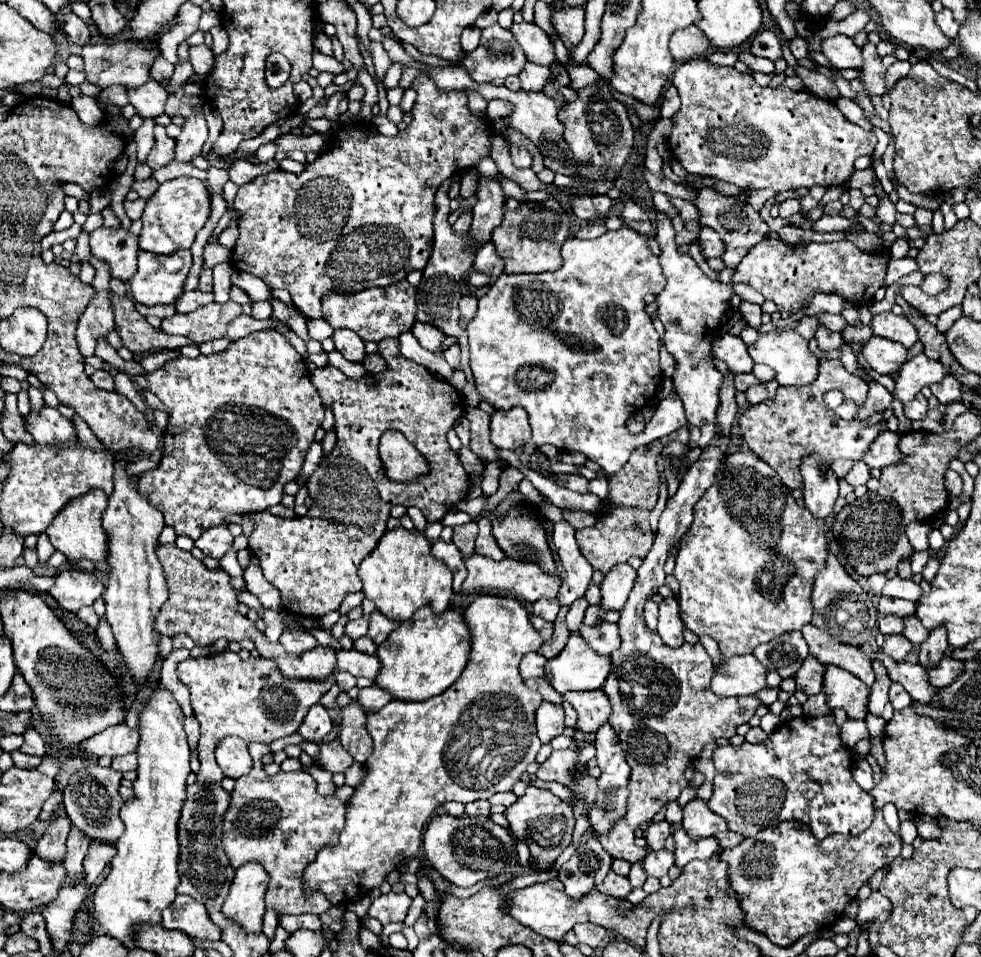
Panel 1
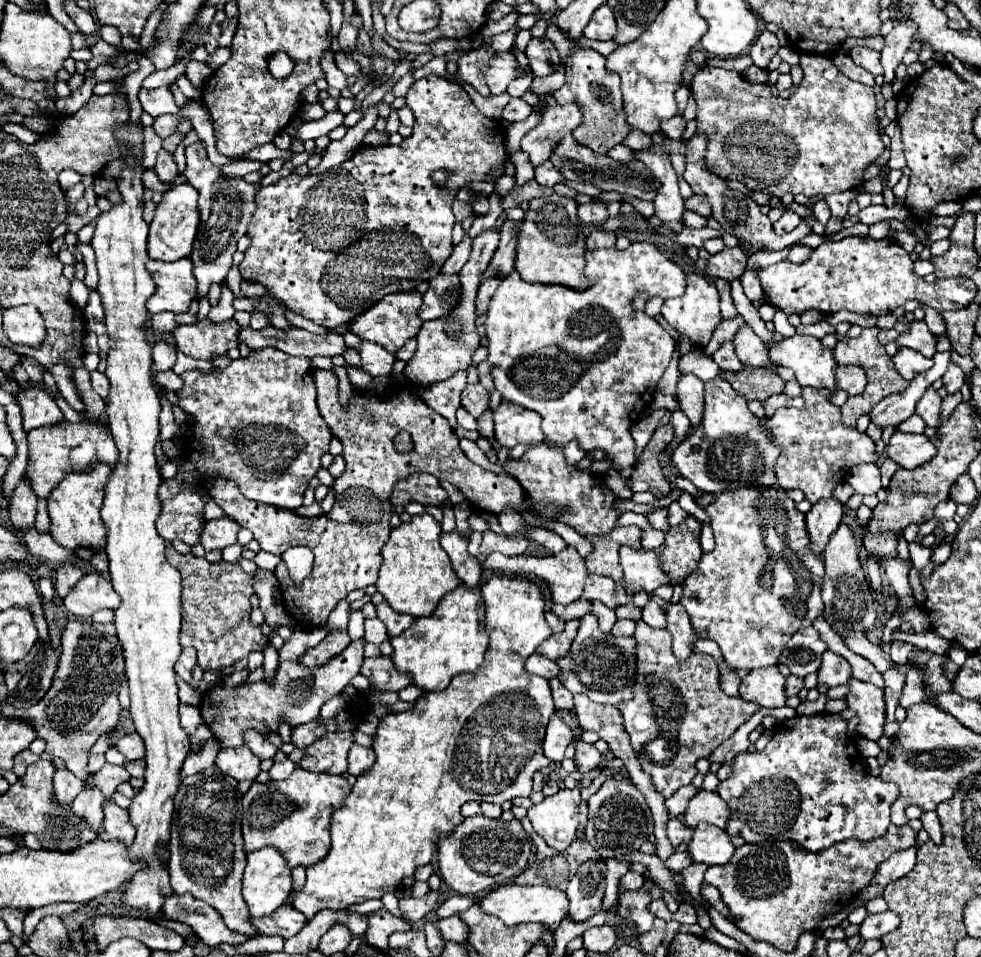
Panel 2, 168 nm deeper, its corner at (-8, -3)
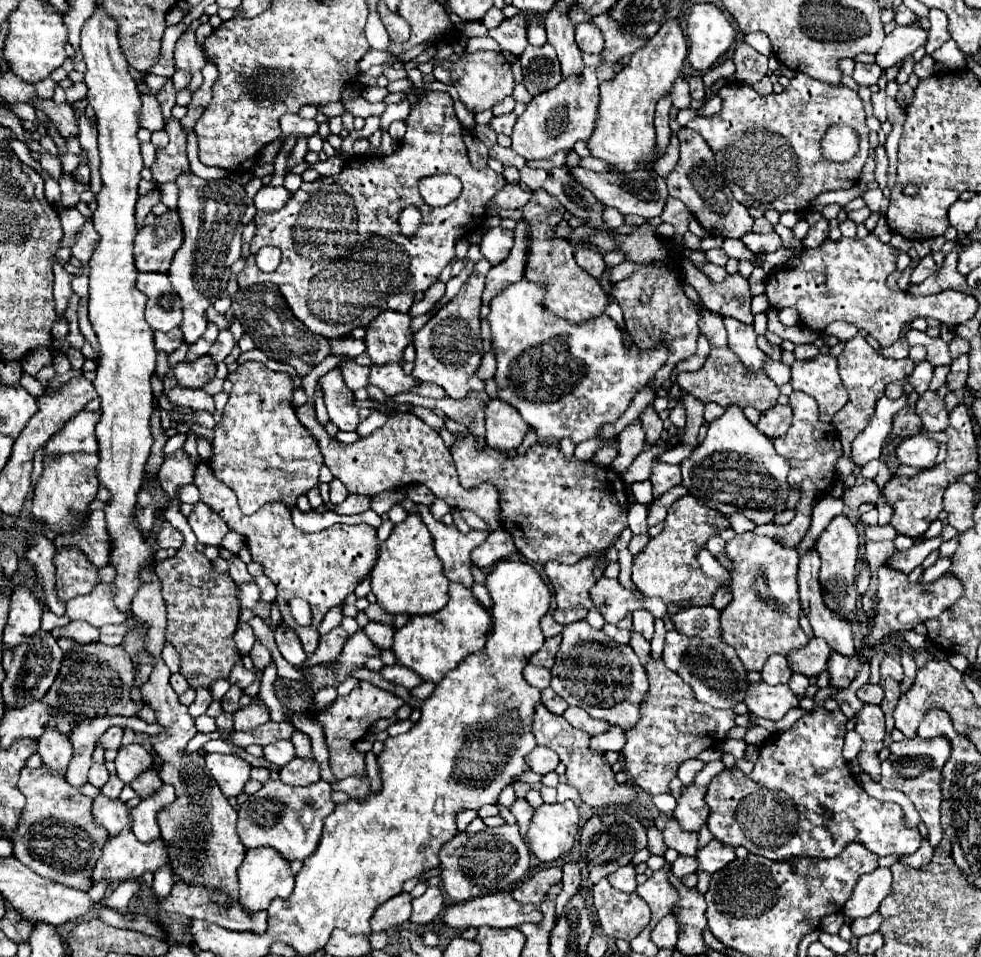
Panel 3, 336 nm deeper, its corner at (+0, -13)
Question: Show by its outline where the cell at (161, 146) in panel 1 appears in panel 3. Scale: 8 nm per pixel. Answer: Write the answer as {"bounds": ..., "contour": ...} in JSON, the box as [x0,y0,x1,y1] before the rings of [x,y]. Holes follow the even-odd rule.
{"bounds":[136,189,160,229],"contour":[[[152,189],[148,195],[138,199],[138,203],[136,203],[136,227],[138,229],[144,225],[144,217],[150,213],[150,209],[156,203],[160,203],[160,191],[158,189]]]}

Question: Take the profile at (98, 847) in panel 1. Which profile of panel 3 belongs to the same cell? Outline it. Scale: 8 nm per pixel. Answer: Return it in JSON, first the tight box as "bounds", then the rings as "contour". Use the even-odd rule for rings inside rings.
{"bounds":[92,793,132,837],"contour":[[[100,793],[94,799],[92,813],[94,813],[96,823],[102,825],[102,827],[106,827],[108,833],[110,833],[110,837],[116,837],[122,829],[130,827],[130,823],[132,823],[128,809],[130,807],[124,801],[110,799],[110,797],[106,797],[106,795]]]}

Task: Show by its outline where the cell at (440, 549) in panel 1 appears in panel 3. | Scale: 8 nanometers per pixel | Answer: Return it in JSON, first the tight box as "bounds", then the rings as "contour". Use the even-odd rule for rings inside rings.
{"bounds":[416,505,488,587],"contour":[[[416,505],[416,511],[420,513],[424,525],[428,527],[428,531],[434,537],[434,547],[436,547],[438,557],[442,559],[444,575],[450,581],[458,581],[466,587],[472,587],[474,579],[472,579],[472,571],[470,571],[472,569],[470,553],[474,547],[478,547],[488,537],[488,533],[470,531],[464,535],[456,529],[456,525],[446,527],[444,523],[436,521],[426,505]]]}

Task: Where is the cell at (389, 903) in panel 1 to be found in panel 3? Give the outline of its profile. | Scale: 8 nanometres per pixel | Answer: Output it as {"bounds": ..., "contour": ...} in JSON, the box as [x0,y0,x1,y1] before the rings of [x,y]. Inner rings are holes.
{"bounds":[410,887,444,925],"contour":[[[428,887],[426,893],[412,901],[412,917],[410,921],[414,925],[426,925],[434,923],[444,907],[444,893],[440,887]]]}

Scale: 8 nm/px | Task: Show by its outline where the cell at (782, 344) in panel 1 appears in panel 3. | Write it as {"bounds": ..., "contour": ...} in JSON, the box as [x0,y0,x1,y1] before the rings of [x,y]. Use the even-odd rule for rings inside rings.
{"bounds":[791,355,848,423],"contour":[[[816,355],[810,361],[798,359],[791,366],[792,389],[796,389],[796,383],[802,383],[798,391],[816,399],[820,421],[824,423],[830,423],[848,401],[846,387],[838,375],[838,361],[832,355]]]}

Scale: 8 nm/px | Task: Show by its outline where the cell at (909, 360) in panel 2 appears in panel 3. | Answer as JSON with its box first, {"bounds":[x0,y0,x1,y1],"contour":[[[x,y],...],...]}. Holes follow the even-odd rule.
{"bounds":[906,361,934,395],"contour":[[[922,361],[914,367],[914,371],[910,373],[910,377],[906,381],[922,395],[928,391],[928,385],[932,381],[932,371],[934,371],[934,367],[928,361]]]}

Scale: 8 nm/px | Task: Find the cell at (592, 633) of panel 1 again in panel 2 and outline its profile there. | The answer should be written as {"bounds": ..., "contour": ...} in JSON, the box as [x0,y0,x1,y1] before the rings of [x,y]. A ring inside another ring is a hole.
{"bounds":[612,619,636,637],"contour":[[[620,619],[620,621],[616,621],[616,625],[612,627],[612,635],[616,635],[616,637],[632,637],[632,635],[634,635],[634,627],[636,627],[634,621]]]}

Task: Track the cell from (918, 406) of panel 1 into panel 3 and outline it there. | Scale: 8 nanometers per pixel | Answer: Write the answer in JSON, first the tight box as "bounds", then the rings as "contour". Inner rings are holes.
{"bounds":[916,391,948,433],"contour":[[[926,391],[918,399],[916,413],[920,415],[926,431],[938,433],[948,427],[948,411],[944,407],[944,397],[940,397],[936,391]]]}

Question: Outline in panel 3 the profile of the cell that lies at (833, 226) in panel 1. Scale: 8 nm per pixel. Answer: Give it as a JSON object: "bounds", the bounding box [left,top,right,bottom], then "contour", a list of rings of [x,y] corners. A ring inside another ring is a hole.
{"bounds":[664,127,752,237],"contour":[[[682,127],[678,133],[680,139],[680,159],[672,173],[664,179],[668,185],[668,191],[672,197],[680,199],[688,211],[696,217],[696,221],[710,233],[718,237],[744,237],[752,231],[752,217],[744,205],[740,205],[734,197],[728,185],[724,183],[722,175],[716,169],[714,153],[708,147],[708,143],[692,129]]]}

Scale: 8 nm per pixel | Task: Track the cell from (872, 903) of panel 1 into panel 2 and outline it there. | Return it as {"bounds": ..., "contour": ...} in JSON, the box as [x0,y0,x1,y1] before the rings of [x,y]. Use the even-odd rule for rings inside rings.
{"bounds":[860,911,900,939],"contour":[[[894,911],[874,913],[874,915],[868,915],[860,925],[860,935],[862,939],[882,939],[886,933],[894,931],[898,925],[900,925],[900,917]]]}

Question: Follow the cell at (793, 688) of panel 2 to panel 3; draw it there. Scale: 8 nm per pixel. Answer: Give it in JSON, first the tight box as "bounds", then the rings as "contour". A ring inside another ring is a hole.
{"bounds":[790,675,808,697],"contour":[[[792,675],[792,679],[790,679],[790,689],[798,695],[798,697],[804,697],[804,693],[806,693],[806,689],[808,689],[808,679],[804,677],[804,675]]]}

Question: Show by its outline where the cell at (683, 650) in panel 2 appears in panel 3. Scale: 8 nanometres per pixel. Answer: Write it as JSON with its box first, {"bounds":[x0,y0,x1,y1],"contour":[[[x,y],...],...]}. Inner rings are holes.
{"bounds":[662,629,750,709],"contour":[[[670,629],[666,633],[662,661],[694,689],[698,701],[710,703],[718,709],[732,709],[736,703],[742,703],[746,689],[750,689],[750,681],[746,677],[748,671],[744,665],[740,665],[740,659],[736,657],[732,645],[724,645],[724,641],[714,637],[684,637],[676,629]]]}

